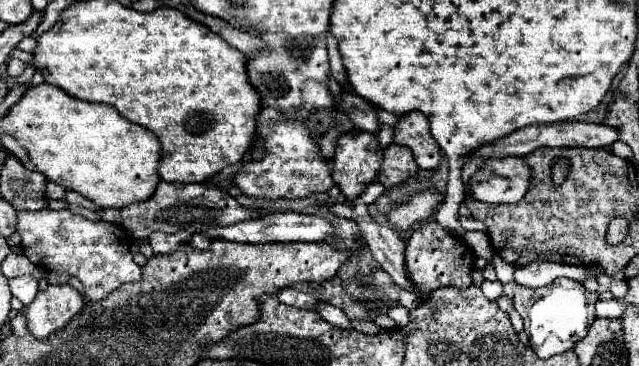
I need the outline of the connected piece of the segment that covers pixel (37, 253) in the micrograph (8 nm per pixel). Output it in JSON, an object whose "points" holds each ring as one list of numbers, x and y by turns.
{"points":[[37,210,19,212,17,232,21,234,23,254,39,268,51,272,67,272,83,282,87,302,99,302,109,292,125,282,137,282,143,268,133,262,131,256,131,236,125,234,123,226,109,224,105,220,93,222,83,216,71,214,69,210]]}

